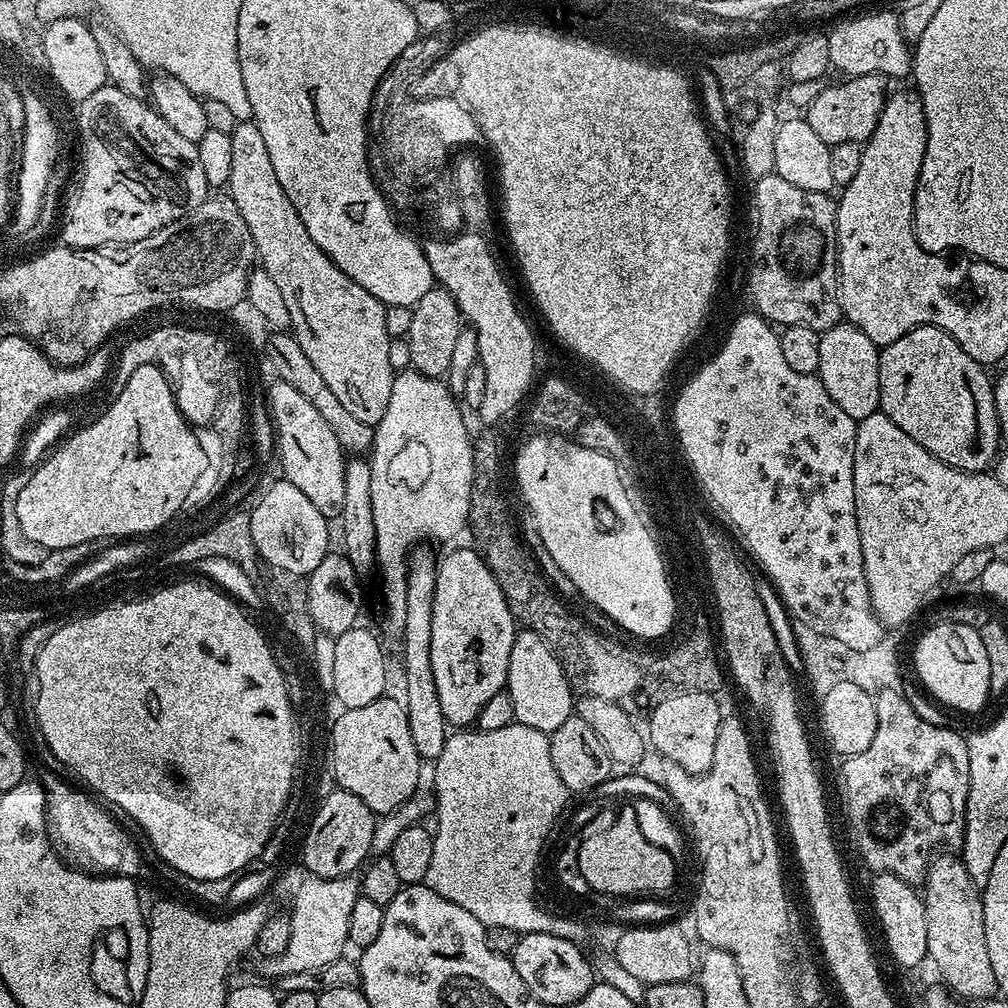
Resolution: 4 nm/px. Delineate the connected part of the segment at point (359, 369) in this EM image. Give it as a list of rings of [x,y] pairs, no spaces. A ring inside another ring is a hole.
[[[241,120],[234,124],[230,146],[232,168],[226,185],[227,195],[231,196],[234,206],[238,206],[238,214],[242,214],[246,226],[250,226],[250,238],[254,238],[259,267],[274,280],[283,295],[290,312],[290,328],[298,346],[306,350],[306,358],[310,358],[318,374],[322,374],[326,386],[330,386],[338,402],[342,402],[342,406],[346,406],[358,422],[373,426],[379,424],[382,414],[386,414],[386,406],[390,406],[390,390],[396,381],[396,372],[390,366],[390,342],[393,337],[386,330],[386,305],[374,298],[370,290],[362,290],[350,274],[342,274],[335,262],[320,249],[318,242],[310,238],[302,218],[298,218],[298,210],[294,210],[294,202],[286,198],[286,190],[282,190],[278,174],[274,174],[266,141],[255,120]]]

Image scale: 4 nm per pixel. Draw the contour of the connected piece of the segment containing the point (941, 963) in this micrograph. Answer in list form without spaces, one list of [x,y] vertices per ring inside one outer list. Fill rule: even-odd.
[[[938,854],[928,864],[928,872],[922,881],[922,899],[926,914],[926,946],[928,960],[941,976],[943,987],[963,1001],[991,1000],[997,995],[994,966],[990,966],[990,950],[986,950],[986,922],[981,889],[966,874],[963,859],[956,854]]]

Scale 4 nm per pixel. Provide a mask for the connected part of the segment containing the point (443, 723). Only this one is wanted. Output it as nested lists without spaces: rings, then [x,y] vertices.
[[[417,547],[410,557],[406,586],[406,622],[399,640],[401,639],[400,656],[404,659],[402,703],[408,712],[410,738],[414,738],[414,746],[421,761],[435,762],[438,754],[442,754],[442,746],[446,746],[450,725],[442,714],[442,705],[438,702],[438,686],[434,686],[434,669],[430,666],[430,622],[434,618],[438,560],[437,557],[432,557],[432,552],[428,548],[431,547]]]

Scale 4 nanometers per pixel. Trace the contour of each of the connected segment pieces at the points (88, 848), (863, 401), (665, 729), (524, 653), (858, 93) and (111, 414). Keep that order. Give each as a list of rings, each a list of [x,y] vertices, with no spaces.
[[[48,772],[42,776],[42,783],[44,785],[44,809],[48,815],[48,839],[60,859],[69,867],[95,875],[124,877],[124,868],[120,868],[120,832],[116,832],[117,821],[115,819],[104,820],[104,816],[100,816],[101,805],[98,804],[92,808],[97,801],[94,799],[92,803],[88,804],[92,798],[91,795],[84,800],[84,797],[89,794],[87,791],[71,788],[66,781],[59,780],[54,773]]]
[[[841,322],[830,330],[820,333],[818,346],[818,375],[822,386],[826,386],[826,394],[834,398],[834,402],[845,414],[850,414],[857,422],[865,420],[880,407],[880,391],[878,390],[878,362],[880,348],[862,330],[853,324]]]
[[[676,692],[653,708],[648,720],[646,736],[665,757],[665,761],[682,766],[682,770],[703,774],[714,762],[714,746],[722,719],[720,704],[711,692]]]
[[[527,630],[517,631],[514,650],[510,650],[510,666],[506,689],[514,706],[515,723],[534,726],[551,734],[574,714],[574,701],[570,698],[572,689],[558,658],[549,647],[540,644],[535,634]]]
[[[853,76],[843,81],[845,84],[829,83],[814,98],[806,109],[808,125],[814,134],[822,138],[829,146],[834,144],[860,144],[874,134],[874,126],[878,126],[878,118],[884,109],[886,91],[884,92],[885,77]]]
[[[154,365],[138,366],[134,374],[130,376],[127,387],[117,396],[111,397],[108,409],[97,418],[93,424],[88,424],[85,428],[77,427],[44,460],[38,468],[35,469],[25,479],[22,490],[16,499],[16,513],[18,514],[18,526],[22,526],[26,538],[38,542],[38,546],[46,546],[48,549],[62,548],[68,546],[78,546],[79,543],[89,543],[94,539],[106,539],[111,541],[114,536],[116,538],[140,538],[143,532],[152,532],[155,528],[160,528],[167,522],[171,516],[175,517],[178,513],[178,506],[187,501],[187,495],[194,482],[197,482],[200,475],[208,472],[208,464],[206,460],[206,452],[201,444],[201,437],[192,433],[195,432],[193,425],[189,424],[185,413],[180,410],[177,404],[177,393],[174,391],[173,385],[164,372]]]

